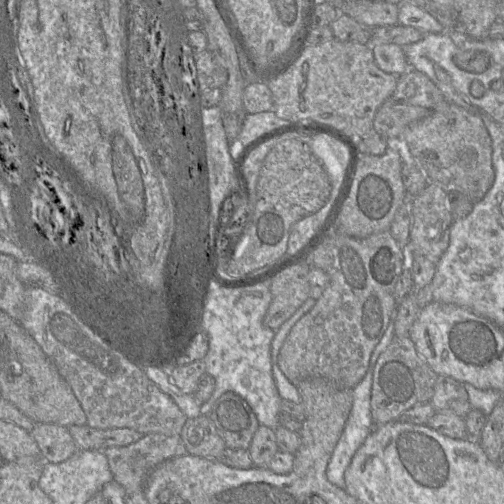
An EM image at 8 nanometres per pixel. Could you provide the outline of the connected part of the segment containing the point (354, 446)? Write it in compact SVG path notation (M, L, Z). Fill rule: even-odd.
M369 366L362 381L353 389L351 412L326 469L328 481L344 490L344 473L356 451L376 426L370 403L373 368Z

